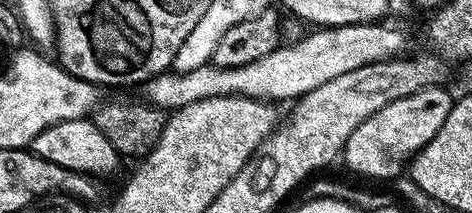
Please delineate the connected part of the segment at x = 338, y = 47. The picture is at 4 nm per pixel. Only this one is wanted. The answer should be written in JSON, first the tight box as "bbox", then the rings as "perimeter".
{"bbox":[144,23,406,111],"perimeter":[[[369,23],[360,25],[336,26],[334,28],[315,28],[299,45],[286,45],[274,49],[268,55],[256,59],[247,65],[235,69],[219,69],[209,63],[187,73],[167,71],[149,78],[144,88],[149,104],[160,109],[173,111],[182,109],[188,103],[196,103],[209,97],[256,97],[263,101],[276,103],[291,98],[303,97],[308,91],[344,75],[344,71],[356,71],[368,63],[389,61],[397,58],[406,45],[406,37],[398,29],[387,23]]]}

